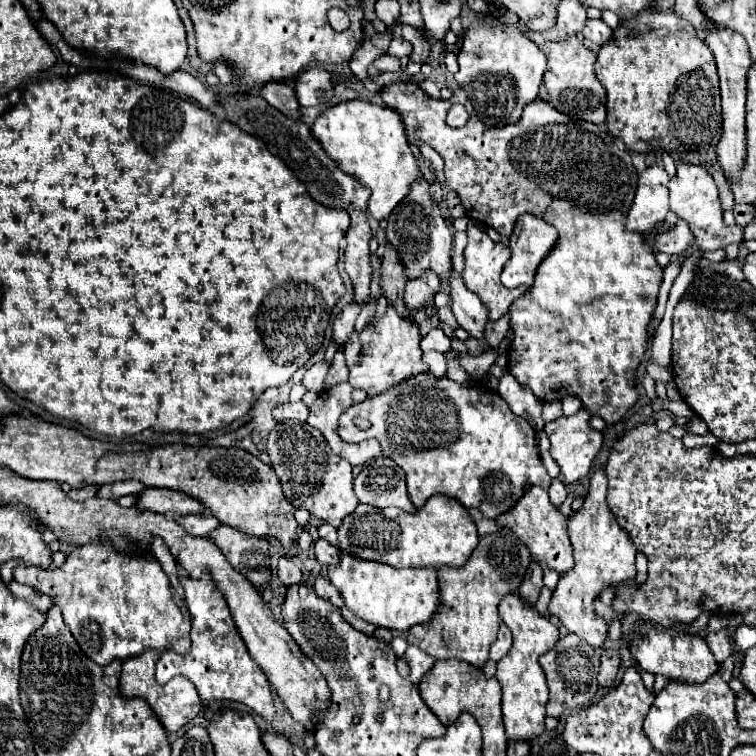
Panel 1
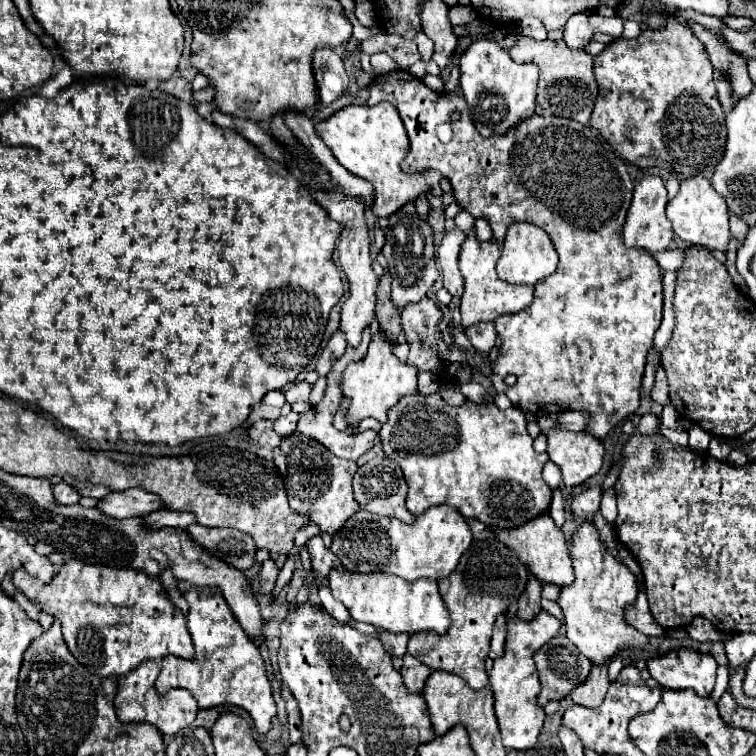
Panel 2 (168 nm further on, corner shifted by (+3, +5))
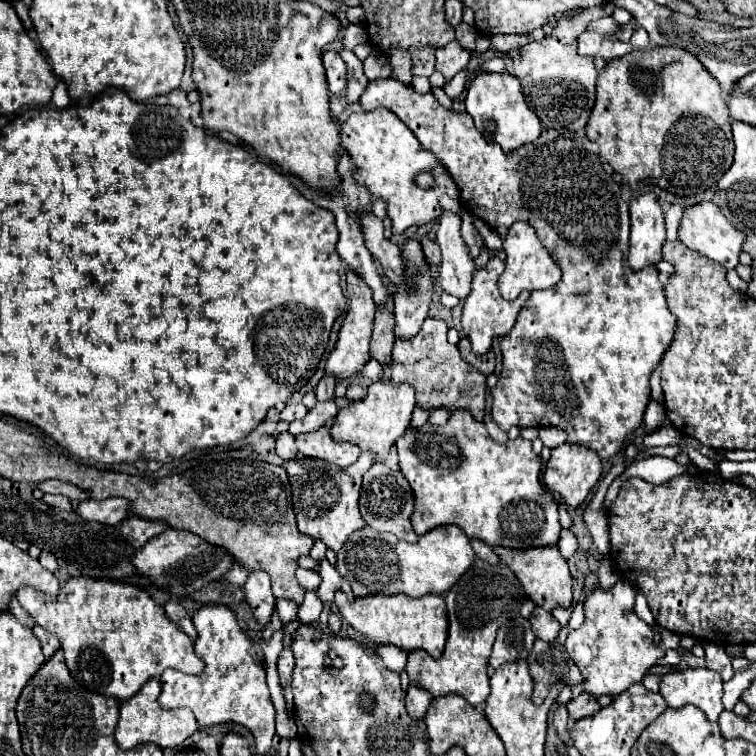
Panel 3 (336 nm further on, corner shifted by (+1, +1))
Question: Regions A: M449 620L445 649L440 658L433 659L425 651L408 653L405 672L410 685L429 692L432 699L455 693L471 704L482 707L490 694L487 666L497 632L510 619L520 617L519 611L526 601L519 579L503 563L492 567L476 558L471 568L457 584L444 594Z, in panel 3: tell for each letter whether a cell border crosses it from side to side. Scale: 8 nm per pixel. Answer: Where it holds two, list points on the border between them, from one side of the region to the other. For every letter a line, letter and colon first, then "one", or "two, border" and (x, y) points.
A: one

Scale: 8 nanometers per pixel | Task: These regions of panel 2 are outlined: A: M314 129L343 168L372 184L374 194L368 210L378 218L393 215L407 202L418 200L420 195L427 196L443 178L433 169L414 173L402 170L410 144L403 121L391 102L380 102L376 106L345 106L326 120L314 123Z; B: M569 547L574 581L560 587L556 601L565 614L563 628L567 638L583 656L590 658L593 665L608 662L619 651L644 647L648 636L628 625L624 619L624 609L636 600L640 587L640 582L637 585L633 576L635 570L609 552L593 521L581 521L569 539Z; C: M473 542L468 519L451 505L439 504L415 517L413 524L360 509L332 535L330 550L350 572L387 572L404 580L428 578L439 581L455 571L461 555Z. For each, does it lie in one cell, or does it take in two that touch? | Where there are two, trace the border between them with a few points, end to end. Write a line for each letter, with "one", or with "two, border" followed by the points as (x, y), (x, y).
A: one
B: one
C: one

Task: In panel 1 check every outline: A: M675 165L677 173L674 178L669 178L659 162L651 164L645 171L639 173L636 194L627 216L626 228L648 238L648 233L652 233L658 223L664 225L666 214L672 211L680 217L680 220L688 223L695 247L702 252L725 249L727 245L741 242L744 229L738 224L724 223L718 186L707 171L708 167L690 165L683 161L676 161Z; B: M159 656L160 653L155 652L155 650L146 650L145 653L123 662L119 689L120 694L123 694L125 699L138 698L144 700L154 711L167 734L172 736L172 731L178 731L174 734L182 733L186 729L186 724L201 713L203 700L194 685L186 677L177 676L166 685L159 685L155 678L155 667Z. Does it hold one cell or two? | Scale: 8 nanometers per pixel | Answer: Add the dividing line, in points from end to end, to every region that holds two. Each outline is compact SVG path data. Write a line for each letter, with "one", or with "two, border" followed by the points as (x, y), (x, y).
A: two, border (670, 178), (668, 181), (668, 205), (670, 210)
B: one

